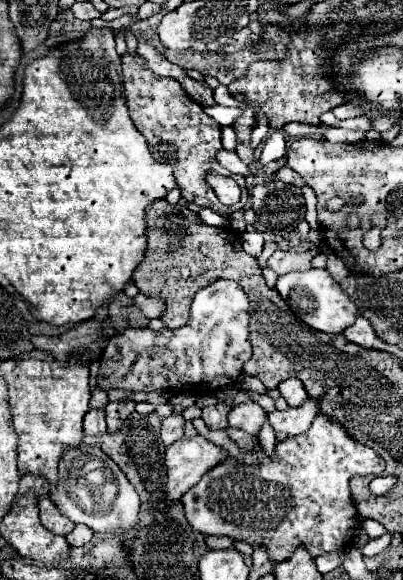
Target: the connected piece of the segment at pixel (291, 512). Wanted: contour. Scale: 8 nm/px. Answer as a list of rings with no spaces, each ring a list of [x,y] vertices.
[[[317,415],[309,431],[301,435],[277,441],[275,457],[267,457],[259,449],[259,465],[243,465],[235,457],[227,457],[221,465],[215,465],[201,477],[201,481],[183,495],[183,507],[187,521],[203,535],[225,535],[233,541],[245,541],[249,545],[265,545],[273,563],[289,561],[297,547],[309,549],[309,555],[317,559],[323,553],[345,549],[361,529],[359,513],[353,505],[349,479],[355,475],[381,475],[385,461],[367,445],[355,441],[337,421],[327,415]]]

